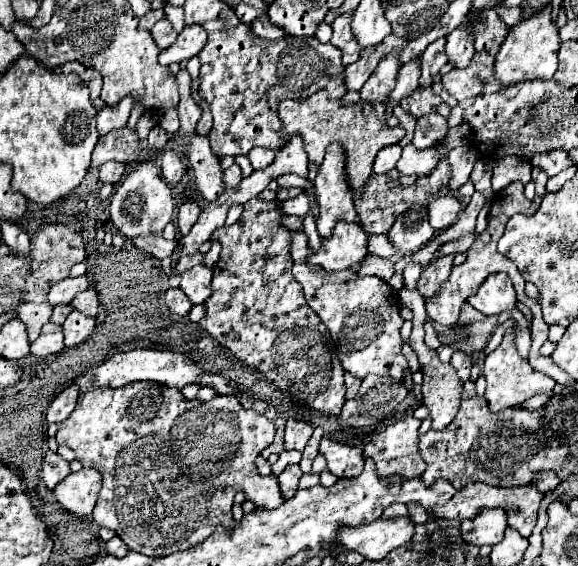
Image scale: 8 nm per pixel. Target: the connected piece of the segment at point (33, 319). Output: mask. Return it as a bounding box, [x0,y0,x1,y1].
[17,303,53,341]

